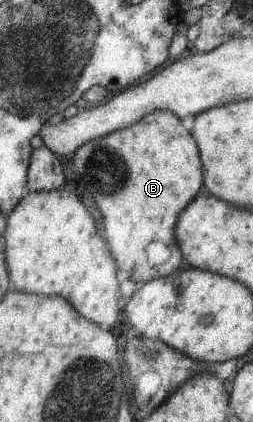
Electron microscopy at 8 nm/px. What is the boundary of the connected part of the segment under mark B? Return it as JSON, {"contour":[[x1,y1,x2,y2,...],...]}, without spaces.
{"contour":[[151,111,151,114,147,113,131,127,83,143,74,152,73,167,85,181,87,191,93,195,103,215,103,239,109,243,111,257,121,276,143,284,171,275,178,269,183,257,175,242,173,225,177,221,177,215,201,187,201,161,195,141,175,115,168,111]]}

